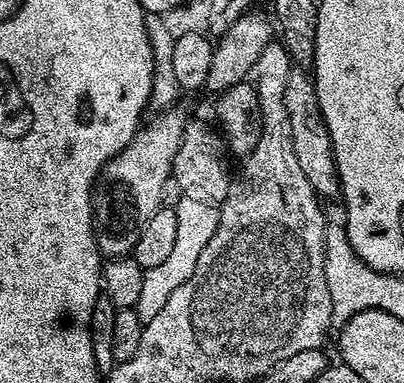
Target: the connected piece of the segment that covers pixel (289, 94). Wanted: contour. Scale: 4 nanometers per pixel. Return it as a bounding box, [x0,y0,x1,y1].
[284,67,340,198]

